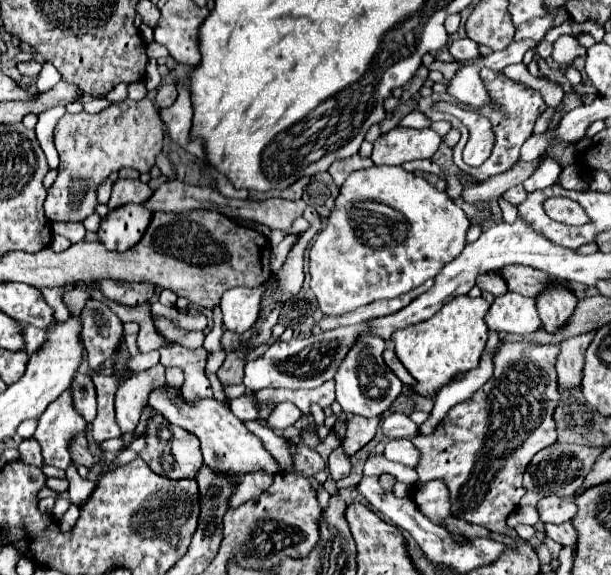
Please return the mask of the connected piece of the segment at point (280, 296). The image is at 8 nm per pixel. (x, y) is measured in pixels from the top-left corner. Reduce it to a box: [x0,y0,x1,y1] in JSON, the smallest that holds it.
[251,207,321,349]

